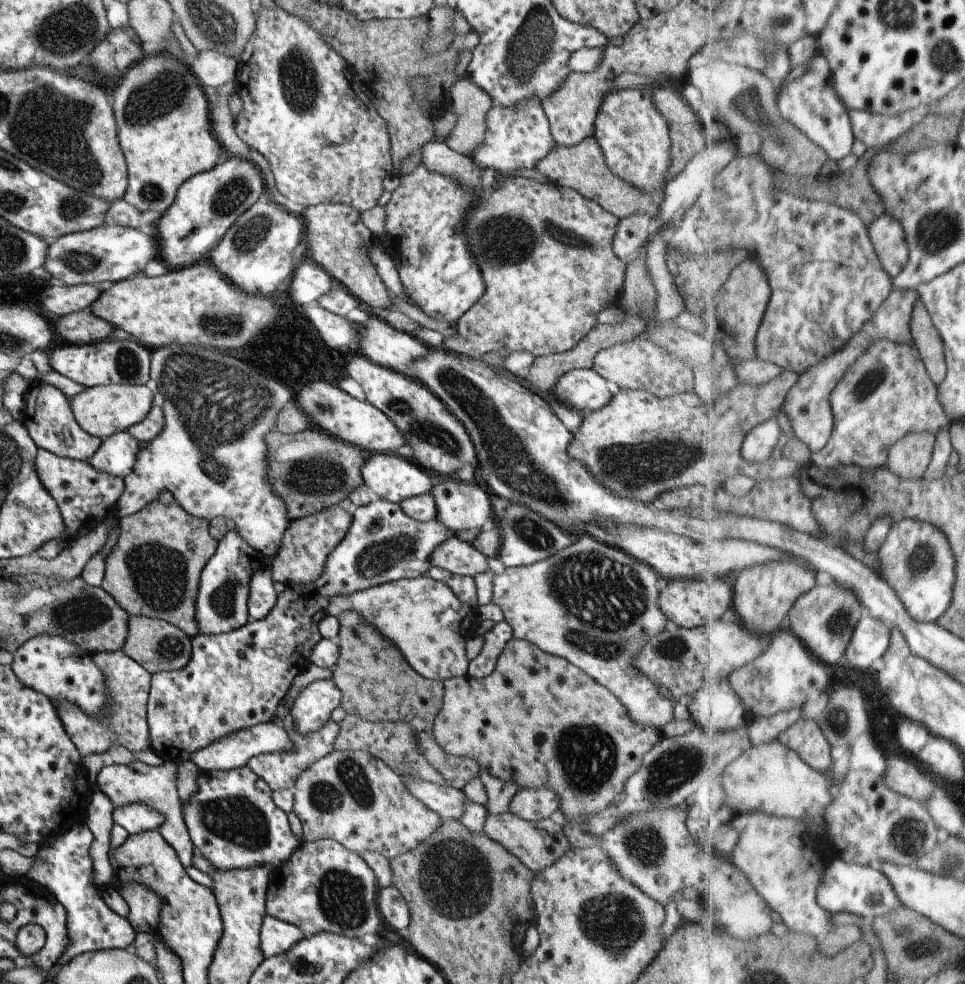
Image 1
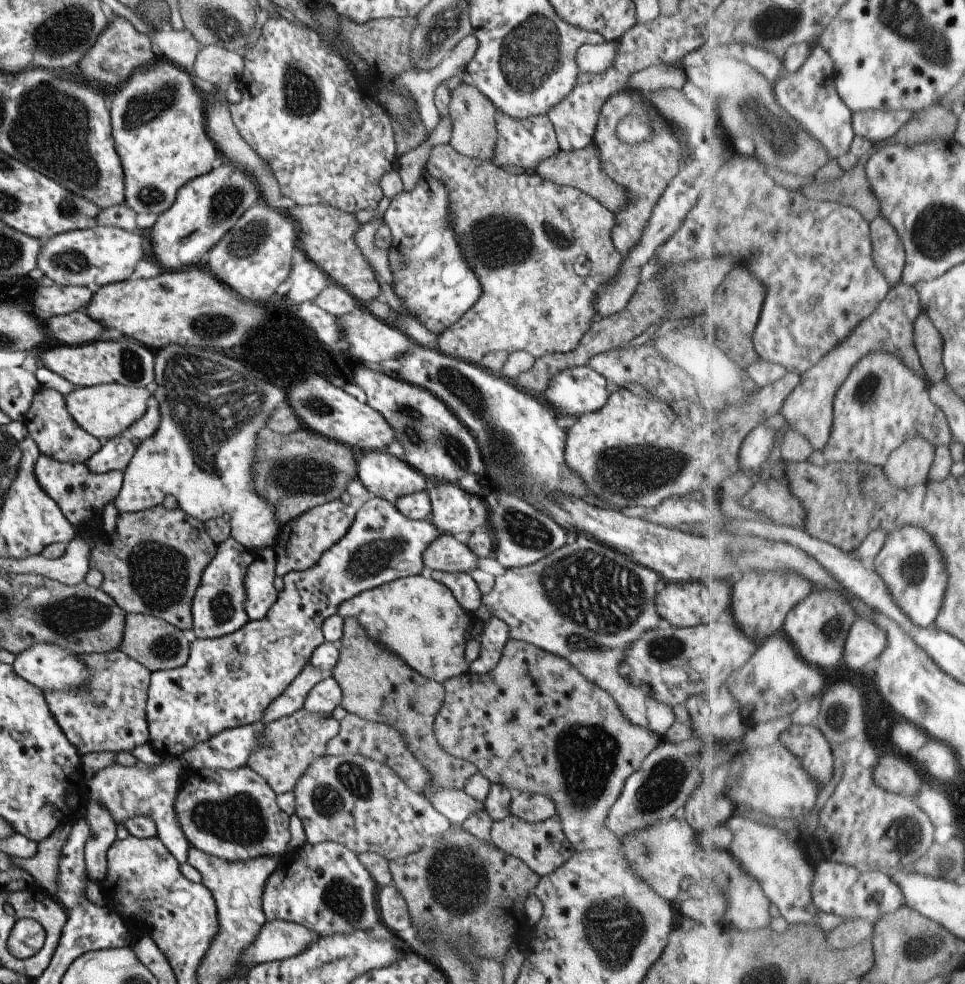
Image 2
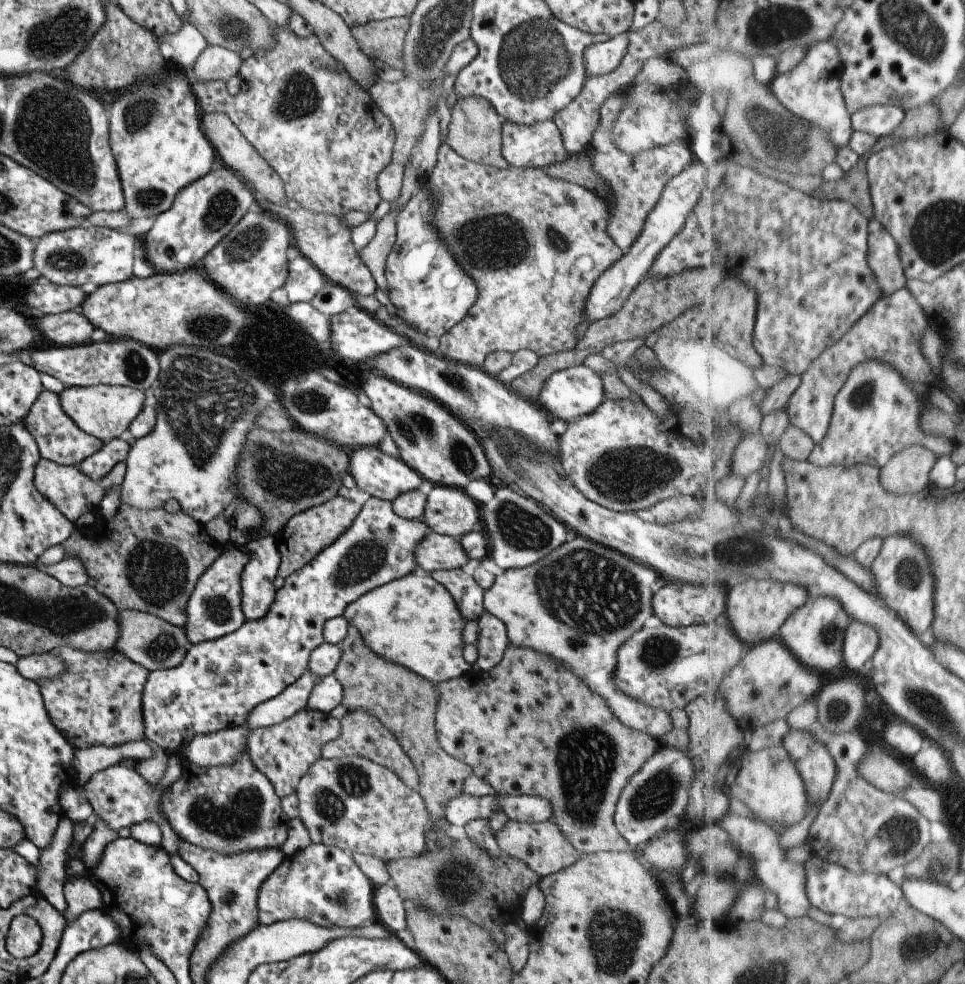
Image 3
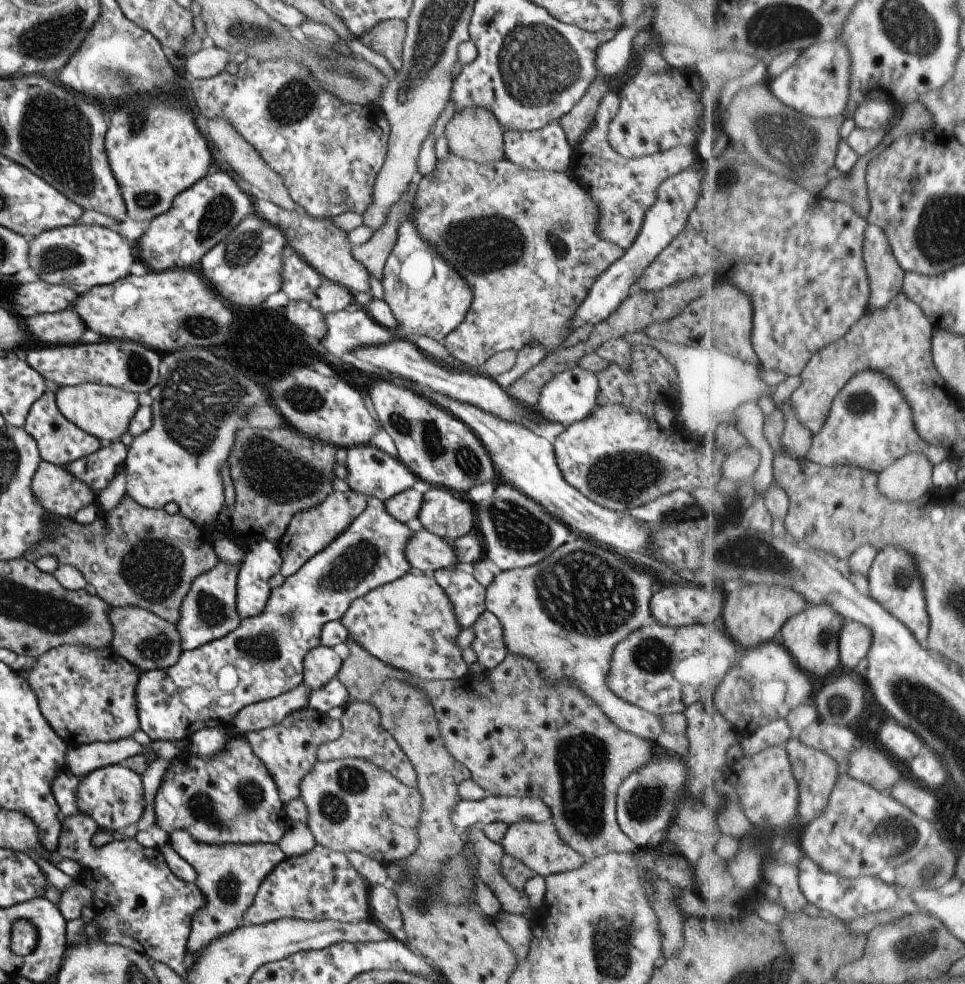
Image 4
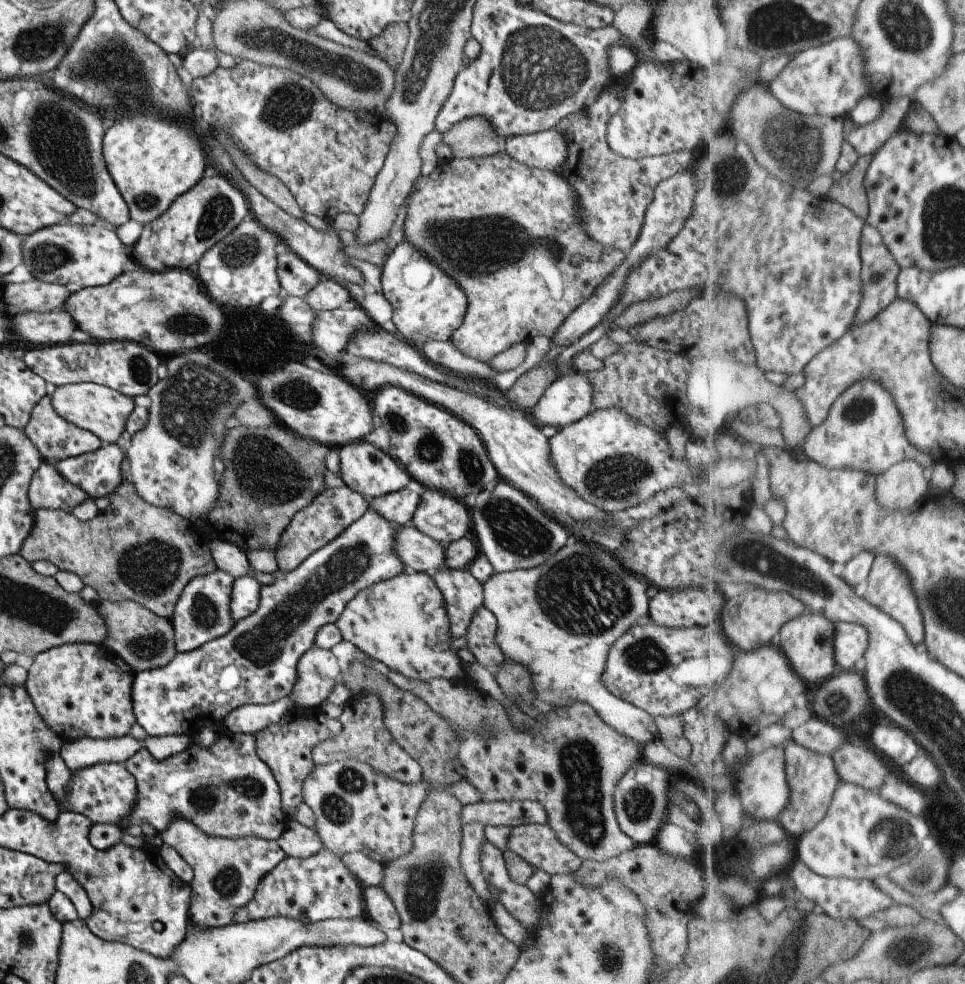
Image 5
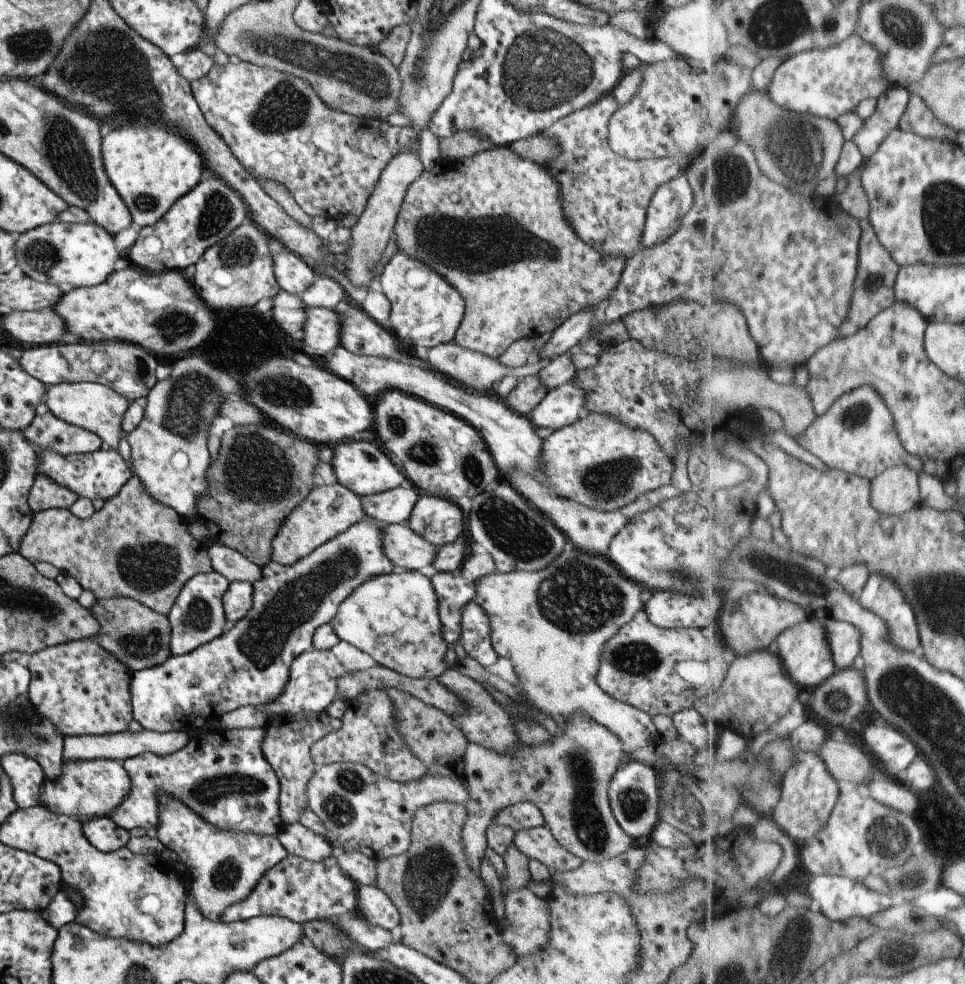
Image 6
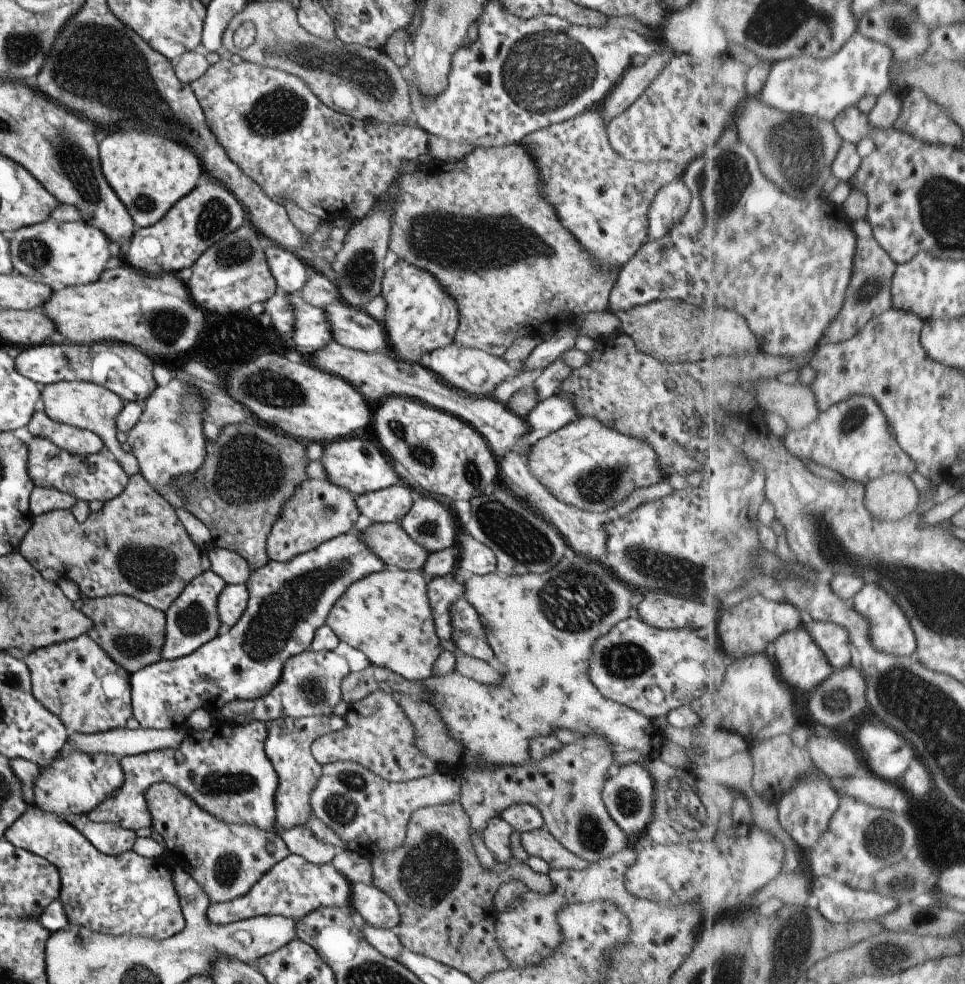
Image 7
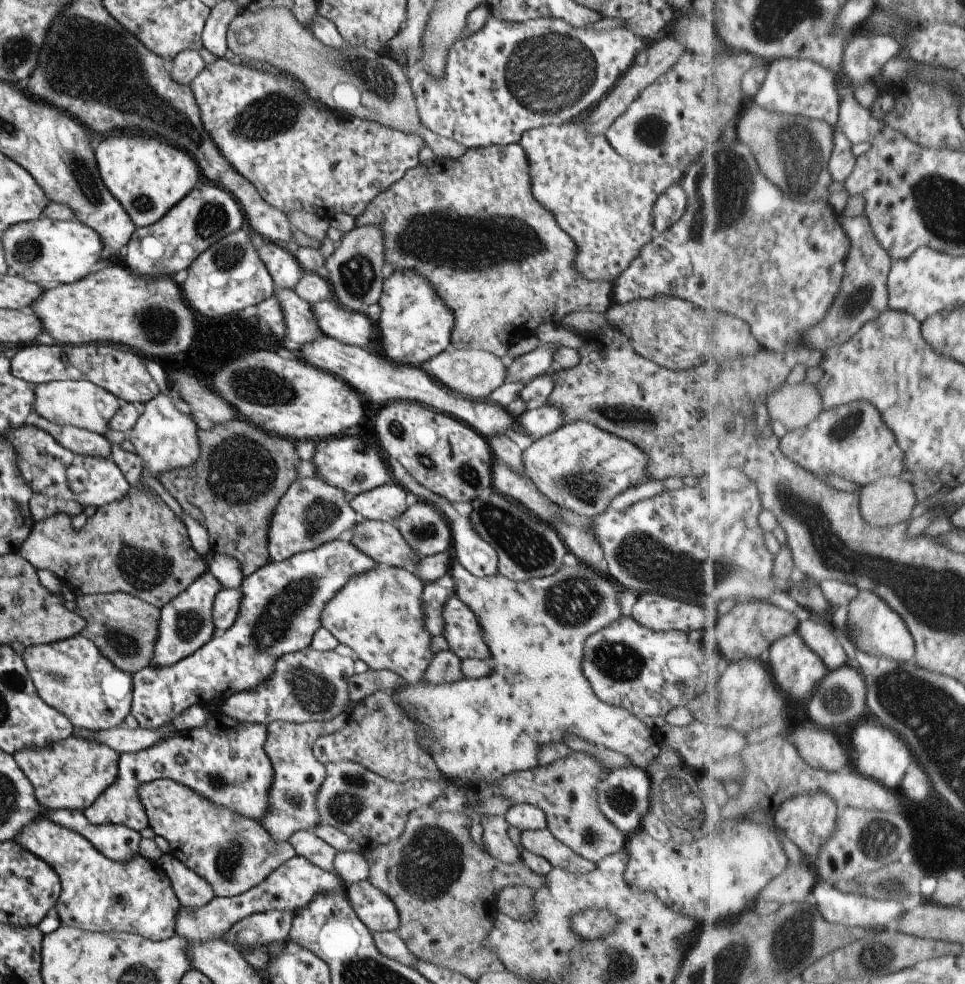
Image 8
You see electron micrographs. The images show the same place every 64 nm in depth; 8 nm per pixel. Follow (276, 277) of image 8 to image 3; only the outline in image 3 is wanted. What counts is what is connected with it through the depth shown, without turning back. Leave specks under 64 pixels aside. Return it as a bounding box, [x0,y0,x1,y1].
[283,255,325,303]

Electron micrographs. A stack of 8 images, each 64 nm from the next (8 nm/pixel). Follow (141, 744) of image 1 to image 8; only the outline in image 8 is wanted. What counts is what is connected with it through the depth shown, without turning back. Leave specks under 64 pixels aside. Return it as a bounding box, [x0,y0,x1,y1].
[21,635,131,730]

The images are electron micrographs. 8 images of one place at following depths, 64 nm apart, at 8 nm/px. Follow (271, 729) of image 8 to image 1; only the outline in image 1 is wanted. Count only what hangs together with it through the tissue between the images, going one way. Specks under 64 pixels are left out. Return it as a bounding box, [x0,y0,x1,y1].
[246,714,339,792]

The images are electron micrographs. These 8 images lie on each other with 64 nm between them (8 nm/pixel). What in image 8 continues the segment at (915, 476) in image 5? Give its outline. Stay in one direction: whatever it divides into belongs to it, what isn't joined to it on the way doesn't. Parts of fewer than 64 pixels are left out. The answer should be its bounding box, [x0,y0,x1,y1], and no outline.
[860,476,917,526]

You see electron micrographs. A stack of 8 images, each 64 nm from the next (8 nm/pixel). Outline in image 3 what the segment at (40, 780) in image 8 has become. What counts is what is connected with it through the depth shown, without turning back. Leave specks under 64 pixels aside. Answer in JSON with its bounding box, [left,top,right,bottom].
[82,756,180,855]

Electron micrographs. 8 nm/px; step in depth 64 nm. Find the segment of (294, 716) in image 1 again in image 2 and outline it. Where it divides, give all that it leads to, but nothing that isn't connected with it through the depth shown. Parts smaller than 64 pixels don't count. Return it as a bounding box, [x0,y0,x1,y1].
[302,676,342,715]

